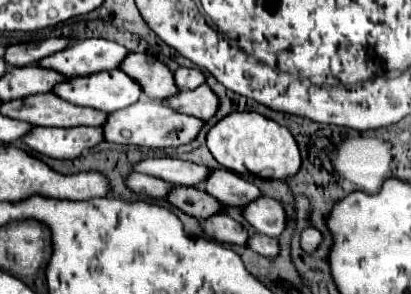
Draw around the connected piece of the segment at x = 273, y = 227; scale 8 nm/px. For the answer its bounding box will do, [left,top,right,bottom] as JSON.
[242,196,286,238]

